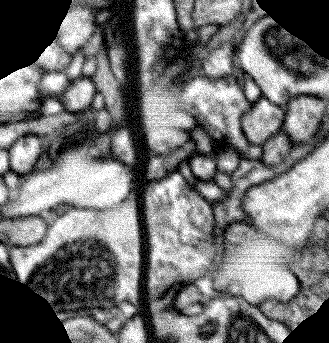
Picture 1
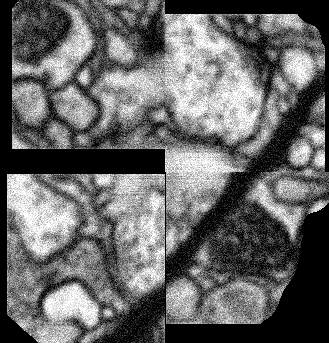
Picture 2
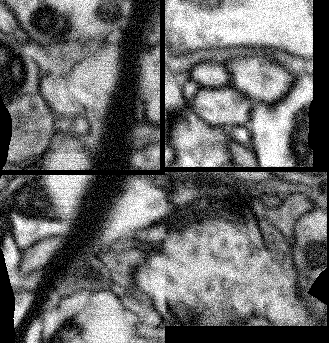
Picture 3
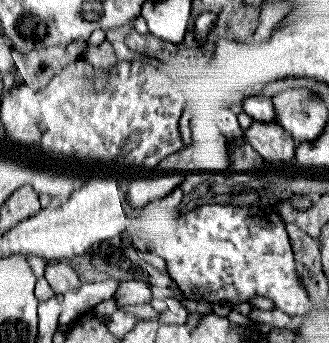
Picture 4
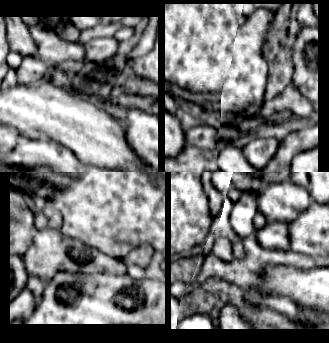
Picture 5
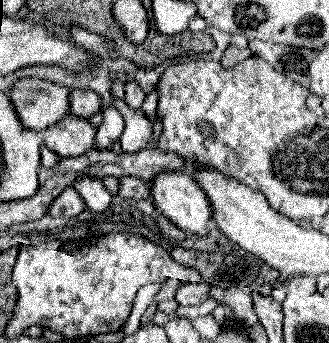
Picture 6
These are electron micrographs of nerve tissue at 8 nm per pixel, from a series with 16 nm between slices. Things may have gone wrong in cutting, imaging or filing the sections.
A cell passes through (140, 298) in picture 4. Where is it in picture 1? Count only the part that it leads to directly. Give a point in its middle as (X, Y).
(77, 97)

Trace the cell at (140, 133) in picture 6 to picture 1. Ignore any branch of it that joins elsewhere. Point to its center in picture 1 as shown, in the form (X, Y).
(204, 166)

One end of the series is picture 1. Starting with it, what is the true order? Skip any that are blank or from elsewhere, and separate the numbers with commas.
1, 2, 3, 4, 5, 6

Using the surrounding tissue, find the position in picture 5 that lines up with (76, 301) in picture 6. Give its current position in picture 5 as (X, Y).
(208, 15)

